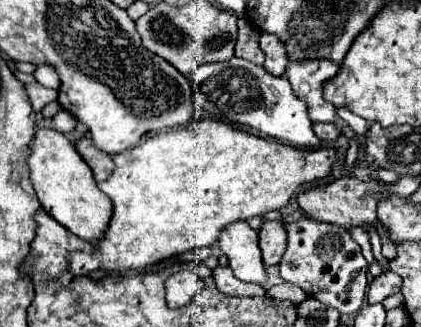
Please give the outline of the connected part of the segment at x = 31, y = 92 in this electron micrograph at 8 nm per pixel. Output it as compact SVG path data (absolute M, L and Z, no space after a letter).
M39 82L27 84L27 86L25 86L25 90L27 90L29 102L31 102L31 106L33 106L33 110L35 110L35 112L39 112L45 104L49 104L49 102L57 100L57 90L45 88L45 86L41 86Z

